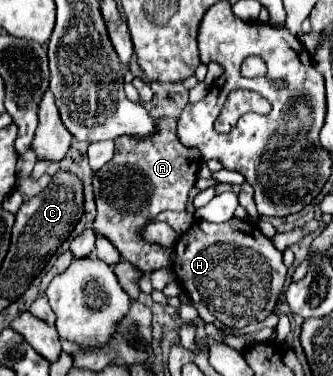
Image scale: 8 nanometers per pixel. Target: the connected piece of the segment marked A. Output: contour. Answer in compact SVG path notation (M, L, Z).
M158 118L158 132L154 132L154 136L150 136L150 140L134 140L134 136L120 136L116 140L116 150L114 150L114 158L104 164L100 170L94 172L92 178L92 188L94 188L94 196L96 196L96 218L94 218L94 230L96 234L102 234L104 238L108 238L114 248L122 254L124 260L128 260L130 264L134 264L136 268L144 270L144 272L154 272L160 268L170 268L172 266L172 256L174 250L172 248L164 248L160 244L148 244L146 240L142 240L140 230L144 230L144 226L154 220L160 212L164 210L184 210L186 200L190 190L194 188L196 182L196 174L200 170L200 152L186 148L178 134L176 134L176 126L178 126L178 118Z

